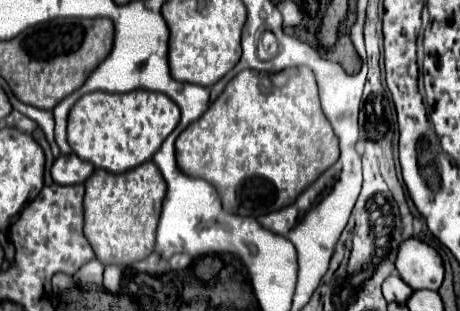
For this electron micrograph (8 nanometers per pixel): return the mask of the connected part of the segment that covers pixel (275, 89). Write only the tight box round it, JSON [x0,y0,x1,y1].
[175,66,339,216]

